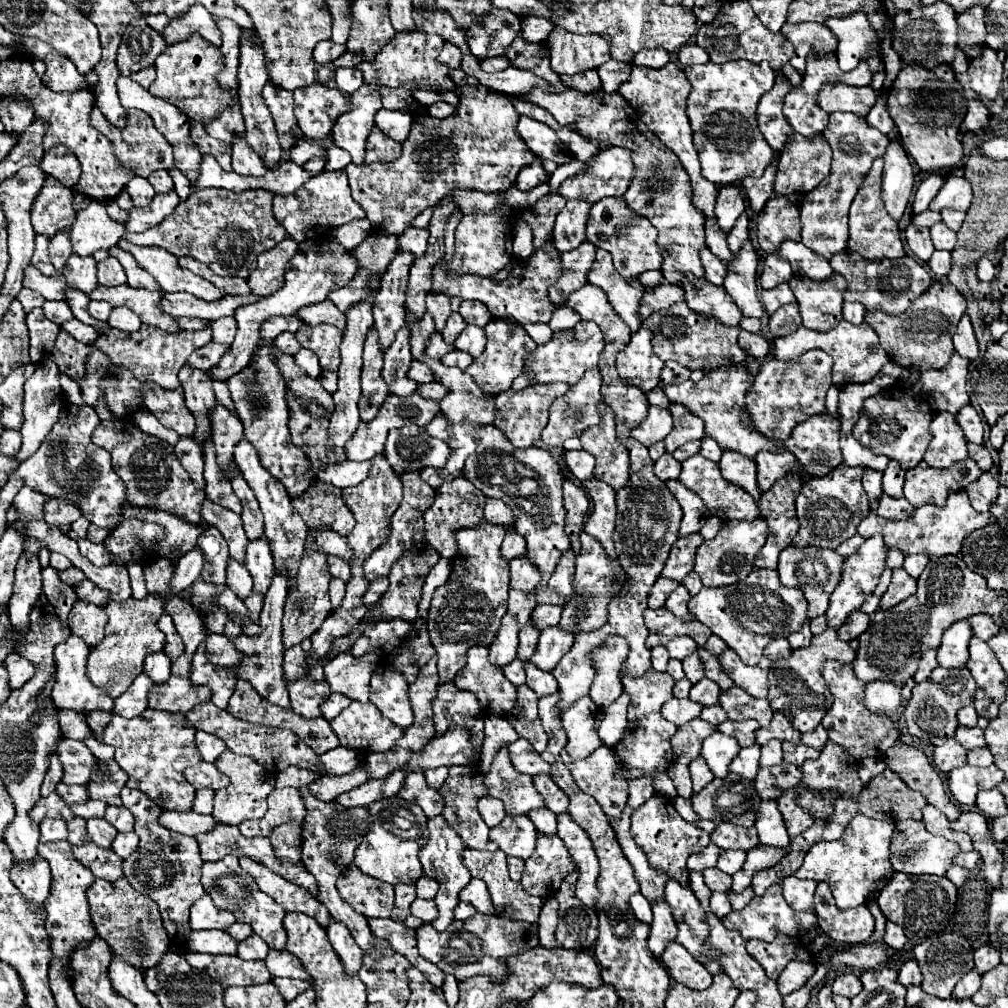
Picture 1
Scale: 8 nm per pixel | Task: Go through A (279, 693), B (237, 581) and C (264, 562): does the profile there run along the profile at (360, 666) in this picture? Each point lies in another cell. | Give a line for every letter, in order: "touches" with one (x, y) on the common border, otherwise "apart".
A: apart
B: apart
C: apart

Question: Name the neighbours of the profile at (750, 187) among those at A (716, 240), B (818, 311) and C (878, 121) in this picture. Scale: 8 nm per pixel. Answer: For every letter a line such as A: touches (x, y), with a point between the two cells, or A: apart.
A: apart
B: apart
C: apart

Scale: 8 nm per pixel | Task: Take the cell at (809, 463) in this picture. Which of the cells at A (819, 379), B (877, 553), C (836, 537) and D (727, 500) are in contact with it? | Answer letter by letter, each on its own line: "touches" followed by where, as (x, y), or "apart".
A: touches (802, 422)
B: apart
C: touches (826, 474)
D: apart

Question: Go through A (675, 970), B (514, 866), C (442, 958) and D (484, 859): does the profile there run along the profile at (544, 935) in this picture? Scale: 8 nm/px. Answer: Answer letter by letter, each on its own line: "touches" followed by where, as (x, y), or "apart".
A: apart
B: apart
C: touches (537, 933)
D: touches (542, 906)

